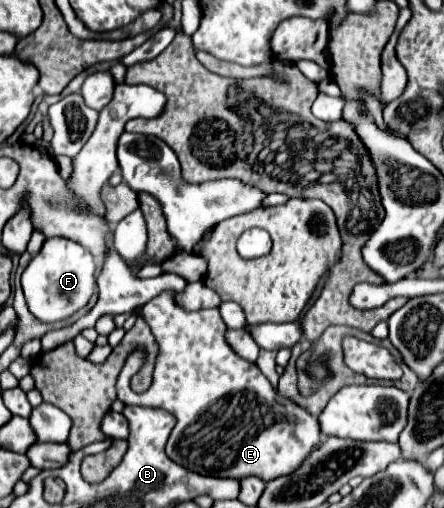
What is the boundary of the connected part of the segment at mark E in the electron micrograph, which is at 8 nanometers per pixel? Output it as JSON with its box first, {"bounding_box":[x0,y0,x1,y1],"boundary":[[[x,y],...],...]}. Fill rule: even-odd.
{"bounding_box":[117,290,323,482],"boundary":[[[165,290],[149,300],[141,310],[143,320],[149,324],[151,334],[159,346],[159,354],[153,370],[153,384],[147,392],[135,394],[129,382],[117,382],[117,398],[131,406],[155,406],[171,412],[177,418],[177,426],[167,442],[167,456],[187,470],[221,476],[221,478],[245,478],[257,476],[263,482],[275,480],[277,476],[289,476],[297,470],[313,448],[321,446],[323,434],[315,416],[305,412],[293,400],[285,400],[271,382],[261,374],[257,364],[249,364],[239,358],[223,338],[225,324],[217,308],[201,312],[185,312],[173,302],[173,292]]]}

